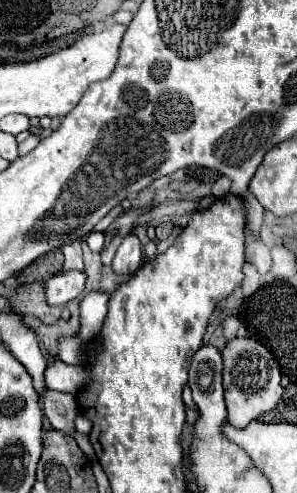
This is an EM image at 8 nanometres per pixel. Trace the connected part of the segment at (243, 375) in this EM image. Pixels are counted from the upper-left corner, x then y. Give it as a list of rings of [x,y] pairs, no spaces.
[[[235,337],[227,343],[223,353],[223,387],[225,387],[225,403],[227,403],[227,421],[233,427],[245,427],[253,419],[263,413],[275,409],[281,401],[281,369],[275,361],[273,353],[253,337]]]

